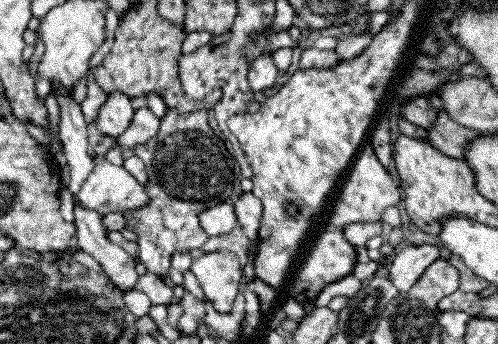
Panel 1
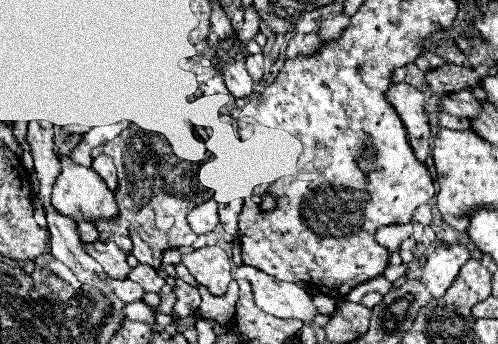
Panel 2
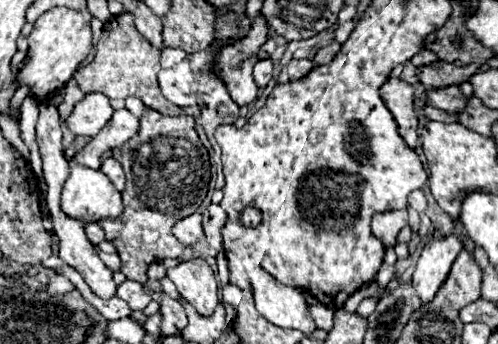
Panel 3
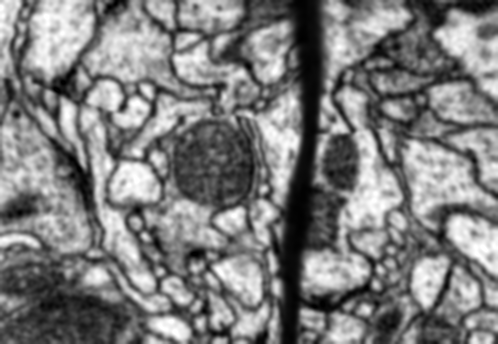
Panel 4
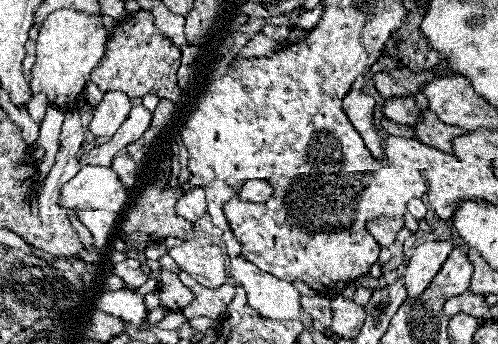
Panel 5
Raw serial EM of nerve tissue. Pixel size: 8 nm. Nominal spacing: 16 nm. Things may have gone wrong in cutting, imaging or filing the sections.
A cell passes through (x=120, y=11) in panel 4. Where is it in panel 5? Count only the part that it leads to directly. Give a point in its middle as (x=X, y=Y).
(x=143, y=60)

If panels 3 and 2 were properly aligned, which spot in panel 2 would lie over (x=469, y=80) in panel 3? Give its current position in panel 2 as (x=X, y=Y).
(x=479, y=83)

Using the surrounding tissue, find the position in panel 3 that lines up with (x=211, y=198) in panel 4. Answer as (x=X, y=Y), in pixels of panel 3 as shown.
(x=172, y=209)

